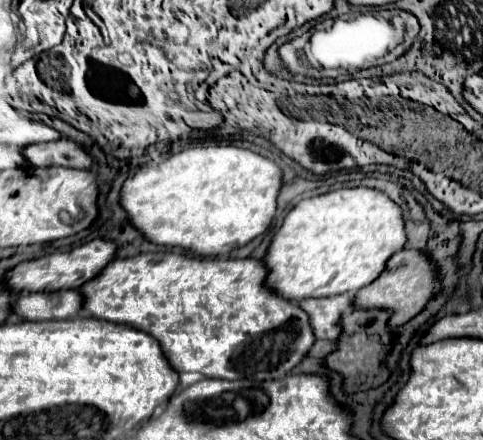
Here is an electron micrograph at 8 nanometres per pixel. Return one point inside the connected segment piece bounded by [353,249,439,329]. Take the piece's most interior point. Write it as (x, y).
(407, 282)

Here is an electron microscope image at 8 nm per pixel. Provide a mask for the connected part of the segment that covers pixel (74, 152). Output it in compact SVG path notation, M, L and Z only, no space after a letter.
M57 139L23 147L23 157L31 167L75 167L91 169L93 159L75 141Z

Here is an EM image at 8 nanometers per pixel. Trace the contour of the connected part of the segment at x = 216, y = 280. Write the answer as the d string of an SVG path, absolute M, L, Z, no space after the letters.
M139 253L139 255L135 255L135 257L125 257L125 259L113 259L99 275L95 275L93 279L89 279L87 283L83 283L81 287L79 287L79 293L83 295L83 313L85 315L89 315L89 317L93 317L93 319L105 319L105 321L111 321L111 323L123 323L123 325L131 325L133 329L137 329L137 331L143 331L143 333L147 333L147 335L151 335L157 343L159 343L159 347L161 347L161 351L163 351L163 355L165 355L165 359L167 359L167 363L169 363L169 367L173 369L173 371L177 371L180 375L180 387L185 388L193 383L197 383L197 381L201 381L201 379L227 379L227 381L237 381L237 379L249 379L249 381L265 381L265 379L281 379L281 377L285 377L299 361L303 361L305 359L305 355L307 355L307 351L311 349L311 345L315 343L315 337L313 337L313 331L311 331L311 325L309 325L309 319L307 319L307 313L305 311L301 311L297 305L293 305L291 301L287 301L287 299L283 299L283 297L279 297L277 293L273 293L271 289L267 289L265 287L265 281L261 281L261 279L265 279L265 275L267 275L267 269L265 269L265 265L263 265L263 261L257 261L257 259L195 259L195 257L187 257L187 255L177 255L177 253Z

